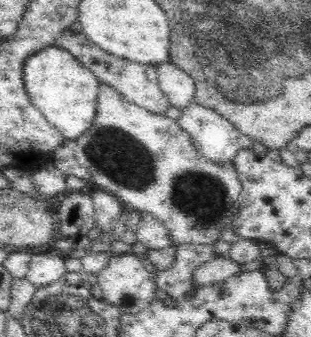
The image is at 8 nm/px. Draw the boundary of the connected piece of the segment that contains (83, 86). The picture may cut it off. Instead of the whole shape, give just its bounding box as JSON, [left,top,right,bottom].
[23,46,100,142]

